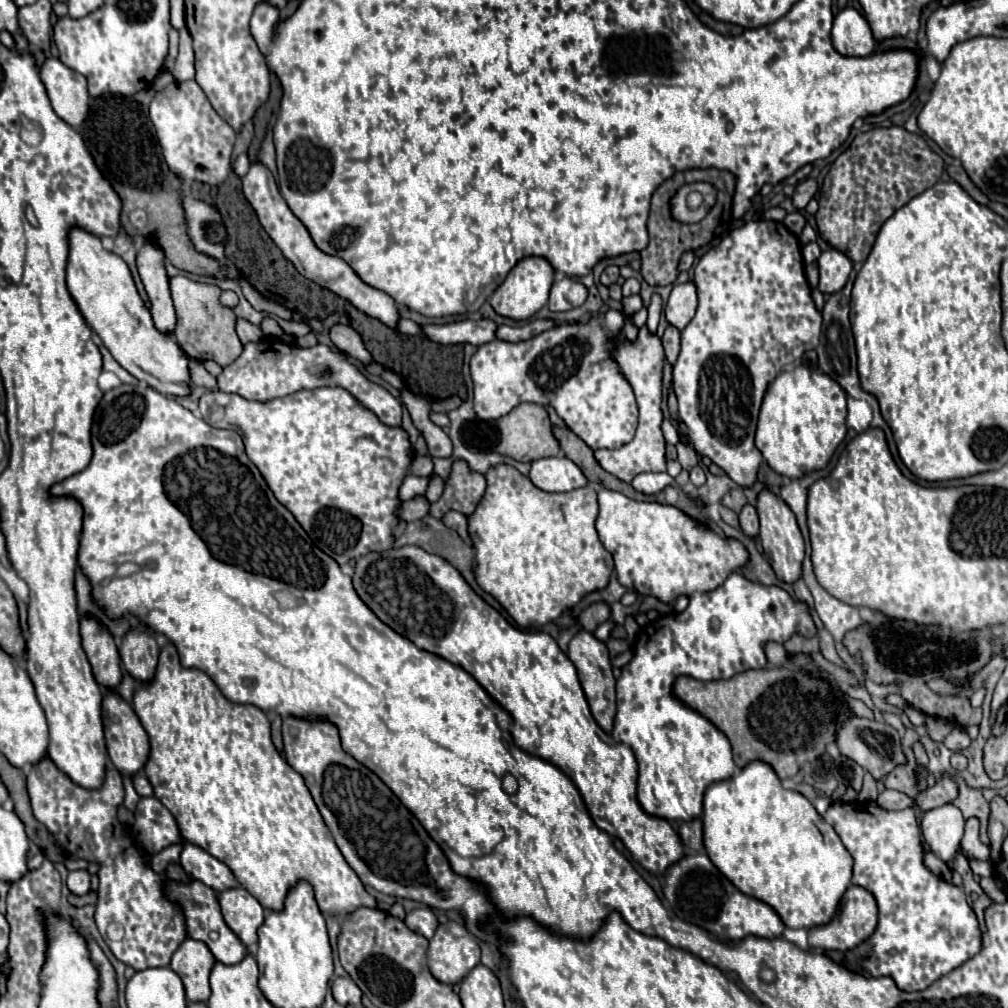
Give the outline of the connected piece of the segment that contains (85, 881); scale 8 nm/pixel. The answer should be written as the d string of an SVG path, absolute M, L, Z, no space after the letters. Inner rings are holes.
M87 870L69 872L67 888L71 890L71 894L75 894L75 896L87 894L87 892L89 892L89 884L91 884L91 878L89 878L89 872L87 872Z

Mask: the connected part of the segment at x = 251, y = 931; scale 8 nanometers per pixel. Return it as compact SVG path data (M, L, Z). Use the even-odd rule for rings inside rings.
M231 888L219 894L221 914L227 926L249 948L257 944L257 930L265 920L265 908L245 888Z

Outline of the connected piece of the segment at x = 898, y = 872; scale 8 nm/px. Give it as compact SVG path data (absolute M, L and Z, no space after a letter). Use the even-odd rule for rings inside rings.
M853 800L851 804L849 802L831 804L823 818L835 828L843 846L853 856L855 864L853 864L851 882L869 890L875 896L879 908L879 922L875 932L859 946L845 952L845 958L841 962L843 968L849 968L849 972L867 972L865 976L871 978L891 976L897 988L901 988L903 992L917 992L917 990L925 990L941 976L959 968L963 962L967 962L981 950L979 922L973 908L969 908L967 904L965 890L929 872L921 860L923 854L921 830L913 808L889 812L881 808L877 802Z

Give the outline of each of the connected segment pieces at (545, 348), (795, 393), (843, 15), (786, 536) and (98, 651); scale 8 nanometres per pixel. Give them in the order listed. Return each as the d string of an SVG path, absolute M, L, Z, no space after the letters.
M617 310L607 314L593 314L587 322L559 324L531 340L509 344L503 340L493 340L473 354L471 358L471 378L475 386L475 412L483 420L497 420L511 412L521 402L535 402L543 406L553 406L555 412L565 420L565 424L593 450L599 448L621 448L633 440L637 430L637 402L629 382L621 376L617 364L609 358L611 336L623 330L625 318Z
M797 366L779 374L767 388L755 444L769 466L787 478L801 478L811 470L825 468L835 448L847 434L847 394L845 390L821 370L811 366Z
M843 8L835 16L831 38L843 56L869 56L875 50L869 22L855 8Z
M763 488L757 496L757 514L759 514L759 522L761 522L761 528L759 528L759 538L763 542L763 550L765 550L765 556L771 564L771 568L775 570L775 574L783 580L783 582L795 582L799 576L801 576L801 562L803 562L803 556L805 556L805 542L803 542L803 536L801 536L801 530L797 526L797 520L795 520L795 514L791 512L791 508L775 494L771 492L769 488Z
M83 616L81 638L83 638L83 650L89 658L97 684L103 686L105 690L117 690L123 674L121 674L121 660L113 636L97 620Z

